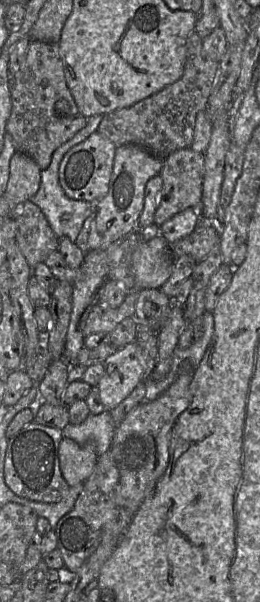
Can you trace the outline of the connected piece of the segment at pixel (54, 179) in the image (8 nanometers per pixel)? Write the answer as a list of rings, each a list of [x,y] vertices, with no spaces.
[[[94,115],[87,119],[86,126],[72,139],[58,147],[53,153],[50,165],[41,172],[41,183],[37,193],[31,198],[45,215],[51,229],[58,238],[67,237],[76,244],[76,239],[83,227],[85,220],[95,212],[95,203],[72,200],[67,197],[59,182],[59,167],[65,154],[74,146],[86,140],[92,133],[98,132],[98,126],[103,115]]]

